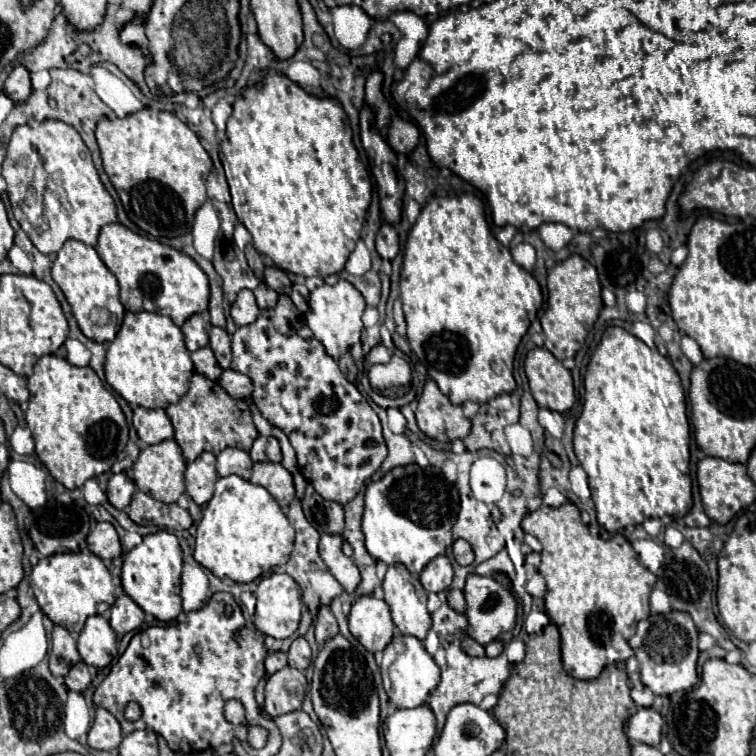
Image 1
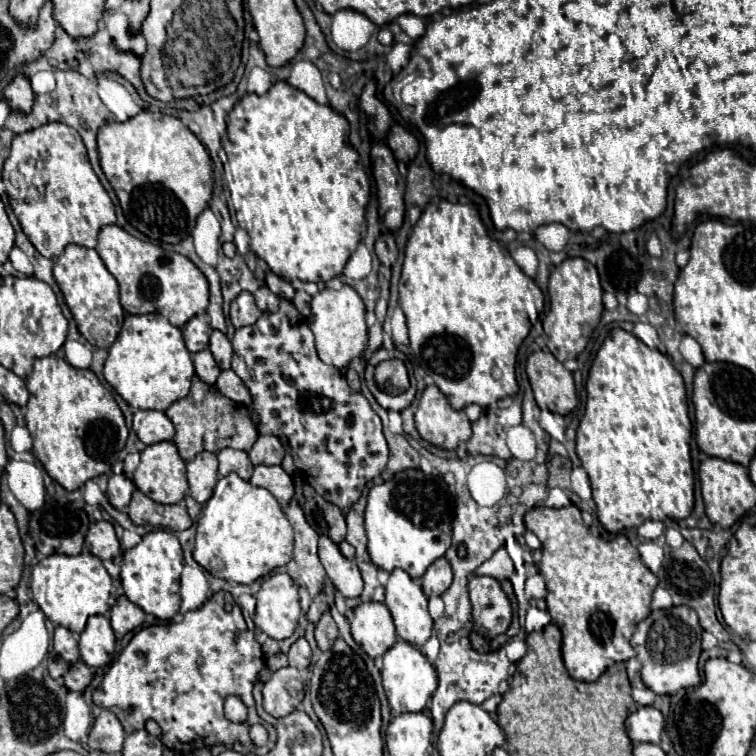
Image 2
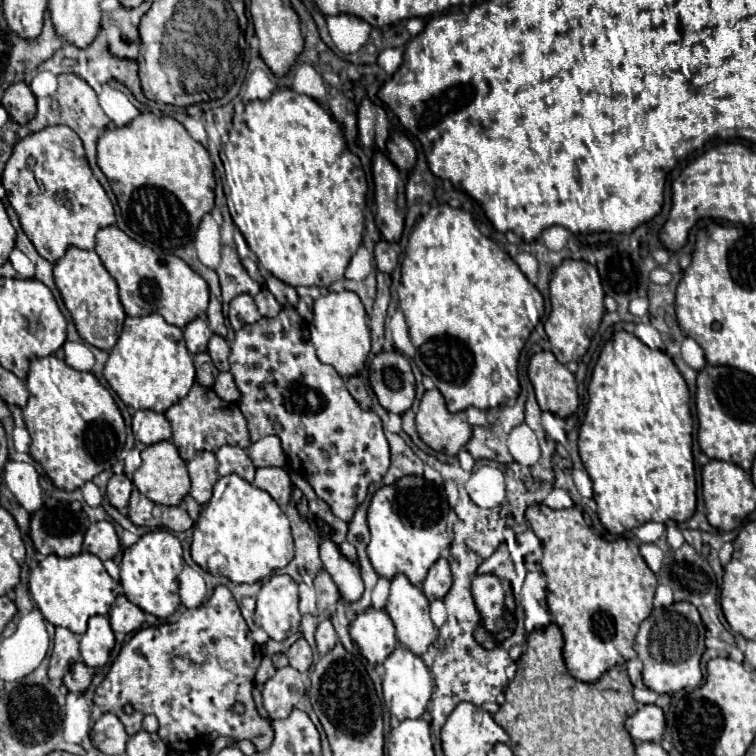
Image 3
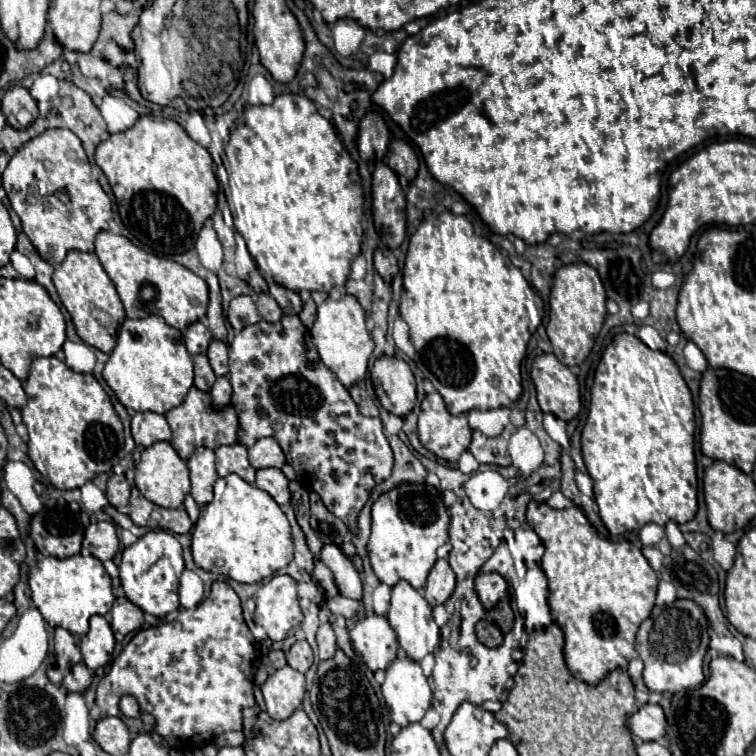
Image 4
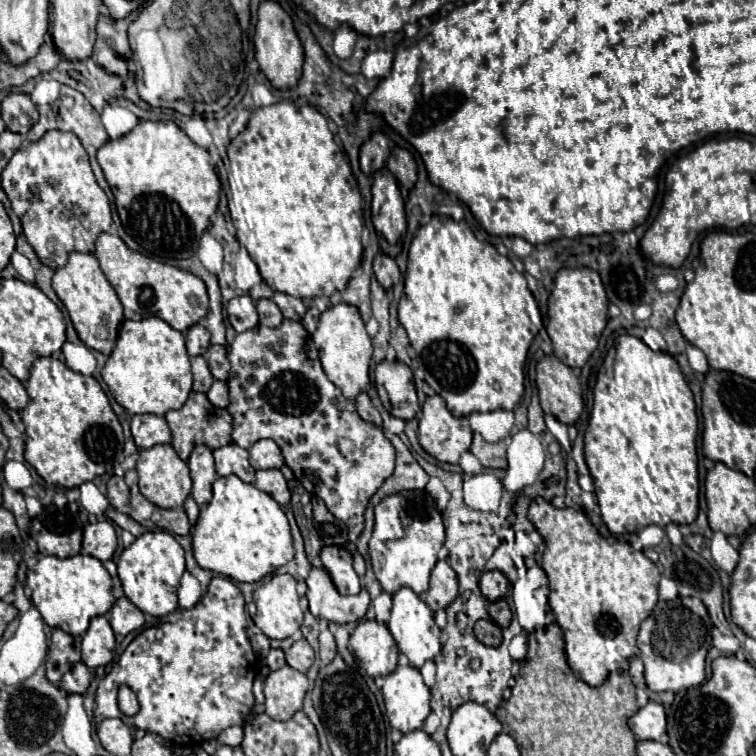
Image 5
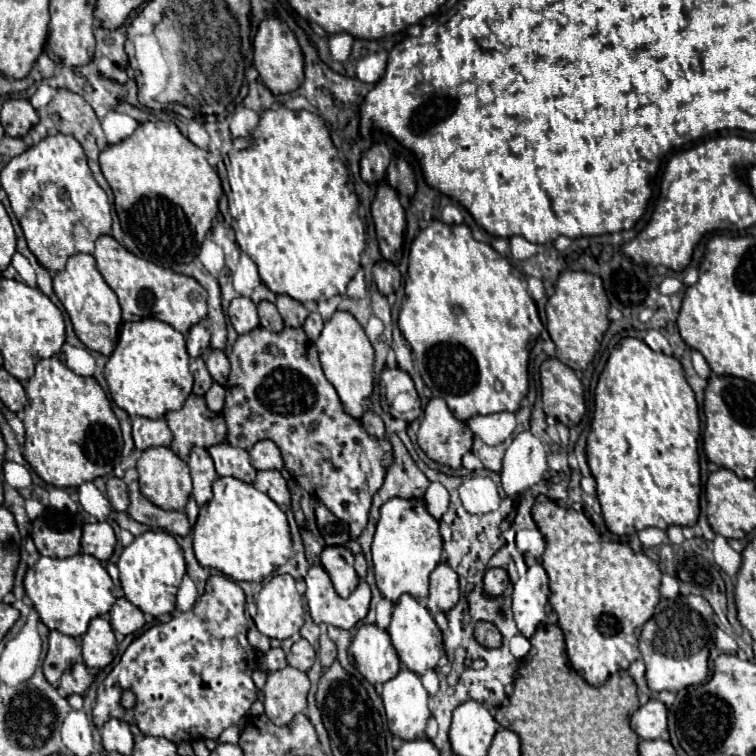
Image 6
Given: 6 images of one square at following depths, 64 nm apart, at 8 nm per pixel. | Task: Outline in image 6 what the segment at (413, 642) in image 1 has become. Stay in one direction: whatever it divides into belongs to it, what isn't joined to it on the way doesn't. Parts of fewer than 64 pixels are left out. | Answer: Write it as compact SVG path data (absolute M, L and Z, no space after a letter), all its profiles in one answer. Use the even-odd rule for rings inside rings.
M402 670L396 678L388 680L382 690L386 718L390 732L400 740L416 740L424 736L430 718L428 692L410 670Z

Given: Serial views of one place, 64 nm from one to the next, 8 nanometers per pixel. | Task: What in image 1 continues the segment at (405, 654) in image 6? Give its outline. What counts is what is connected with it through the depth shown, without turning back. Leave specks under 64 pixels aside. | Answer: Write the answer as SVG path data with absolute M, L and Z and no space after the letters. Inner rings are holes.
M394 564L388 566L382 588L400 634L424 640L432 628L432 618L426 608L426 592L418 576L412 576L402 564Z

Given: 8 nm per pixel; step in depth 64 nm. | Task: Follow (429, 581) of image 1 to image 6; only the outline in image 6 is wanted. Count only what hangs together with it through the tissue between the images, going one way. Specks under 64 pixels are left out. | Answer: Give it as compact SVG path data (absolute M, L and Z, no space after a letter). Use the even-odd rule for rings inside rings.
M440 562L430 574L430 596L424 600L424 604L430 610L430 614L436 616L438 612L452 610L458 598L458 574L446 562Z

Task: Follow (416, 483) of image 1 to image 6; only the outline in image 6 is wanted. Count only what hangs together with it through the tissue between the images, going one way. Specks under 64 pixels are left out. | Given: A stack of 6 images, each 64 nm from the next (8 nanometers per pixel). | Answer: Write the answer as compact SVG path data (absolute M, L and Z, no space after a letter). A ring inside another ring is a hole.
M388 500L380 508L380 520L372 542L376 586L382 596L392 604L396 604L402 594L410 594L416 600L428 598L428 582L432 570L440 564L440 550L442 536L438 532L438 520L426 512L424 500Z

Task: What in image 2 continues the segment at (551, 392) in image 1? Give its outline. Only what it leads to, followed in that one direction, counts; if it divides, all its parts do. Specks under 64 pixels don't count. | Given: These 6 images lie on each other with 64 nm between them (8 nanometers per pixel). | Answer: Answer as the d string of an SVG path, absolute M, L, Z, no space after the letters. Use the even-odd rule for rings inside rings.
M538 350L530 354L526 374L532 384L534 398L542 410L546 406L550 412L566 416L576 408L578 398L574 378L564 364L552 356L552 352Z

